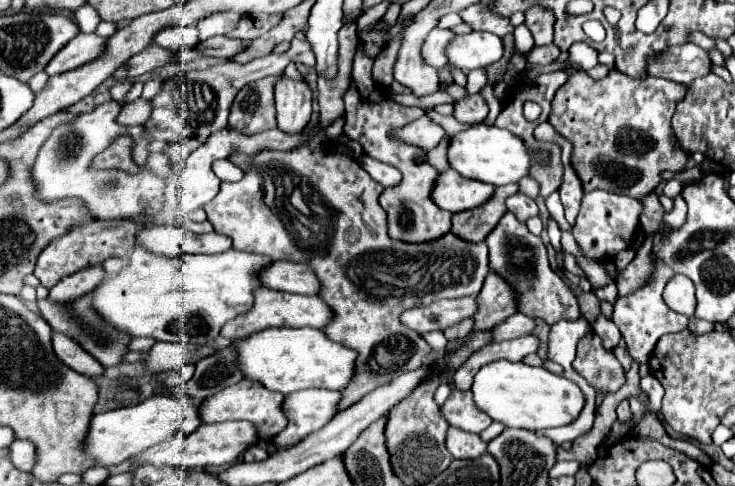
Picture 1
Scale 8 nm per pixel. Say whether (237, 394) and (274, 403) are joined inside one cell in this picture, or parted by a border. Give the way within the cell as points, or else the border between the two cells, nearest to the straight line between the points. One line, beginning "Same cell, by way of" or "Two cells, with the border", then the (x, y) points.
Same cell, by way of (255, 401)

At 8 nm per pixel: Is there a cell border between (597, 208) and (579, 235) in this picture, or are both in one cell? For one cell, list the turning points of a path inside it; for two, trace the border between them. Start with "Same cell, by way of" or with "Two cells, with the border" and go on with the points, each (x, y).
Same cell, by way of (588, 222)

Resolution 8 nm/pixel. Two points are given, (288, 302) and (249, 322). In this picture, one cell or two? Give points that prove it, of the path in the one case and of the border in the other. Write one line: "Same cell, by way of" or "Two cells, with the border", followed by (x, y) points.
Same cell, by way of (269, 312)

